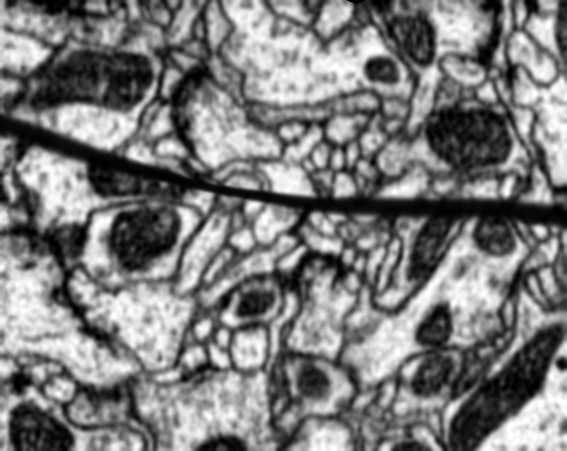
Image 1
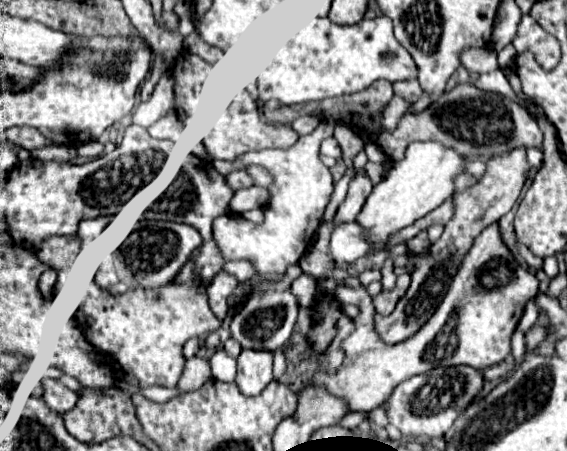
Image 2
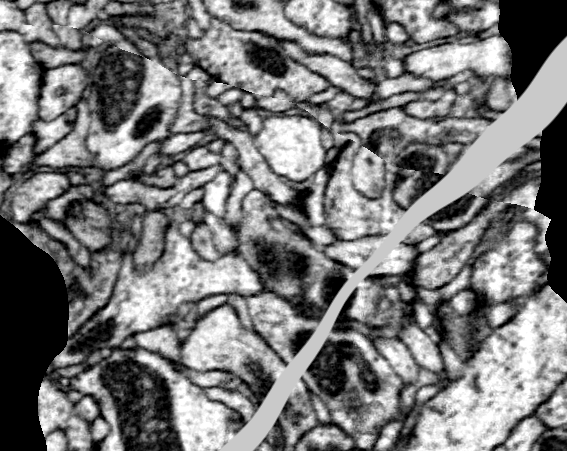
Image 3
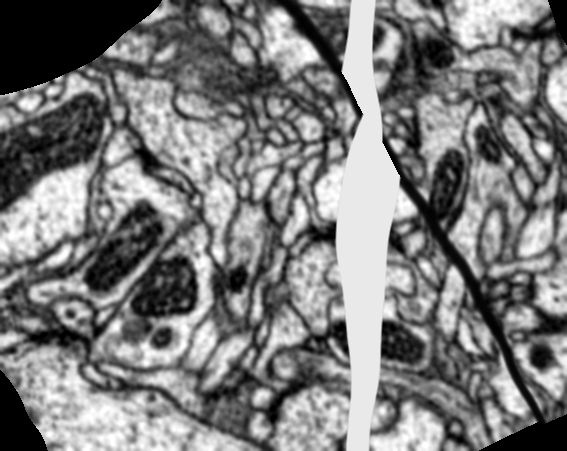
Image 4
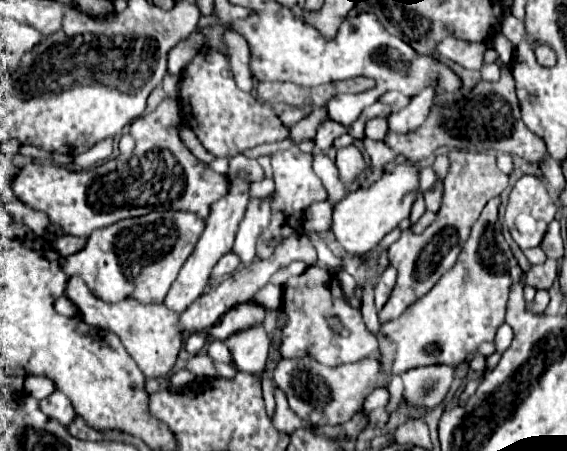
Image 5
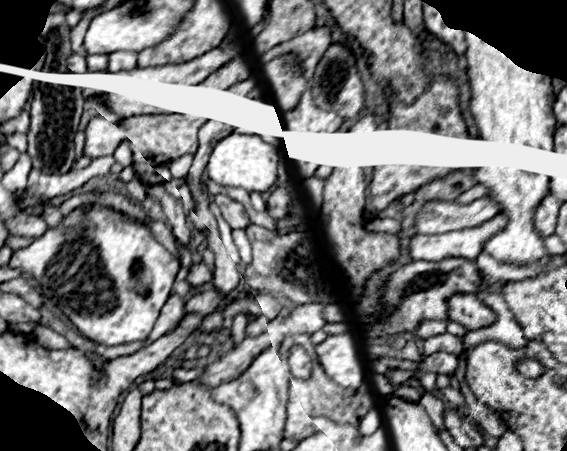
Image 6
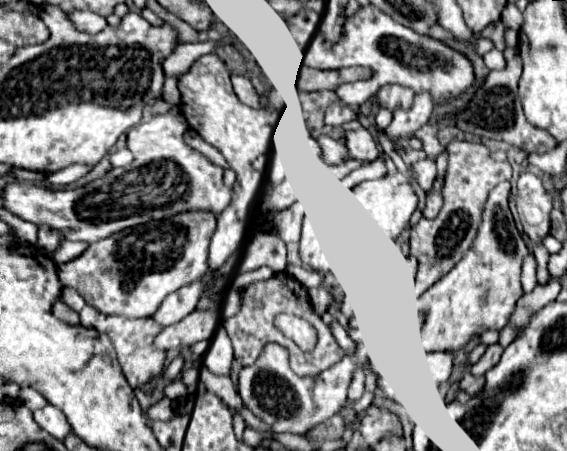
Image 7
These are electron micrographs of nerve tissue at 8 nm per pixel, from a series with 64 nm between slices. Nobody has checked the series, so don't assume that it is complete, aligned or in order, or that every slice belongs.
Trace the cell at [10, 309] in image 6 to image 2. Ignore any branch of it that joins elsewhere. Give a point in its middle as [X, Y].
[530, 38]

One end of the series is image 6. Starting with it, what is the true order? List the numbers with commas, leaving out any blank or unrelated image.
6, 3, 4, 7, 5, 1, 2

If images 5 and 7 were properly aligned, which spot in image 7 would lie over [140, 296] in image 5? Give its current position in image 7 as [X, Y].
[137, 306]

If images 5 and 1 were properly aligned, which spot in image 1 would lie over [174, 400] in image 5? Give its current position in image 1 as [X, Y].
[176, 392]

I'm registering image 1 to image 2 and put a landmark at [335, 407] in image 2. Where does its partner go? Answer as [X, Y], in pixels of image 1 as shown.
[332, 394]

